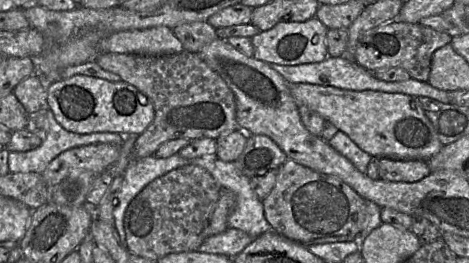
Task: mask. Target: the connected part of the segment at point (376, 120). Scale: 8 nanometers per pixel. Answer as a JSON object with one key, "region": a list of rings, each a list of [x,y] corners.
{"region":[[[289,83],[289,90],[298,106],[305,105],[319,113],[372,157],[428,161],[443,146],[417,96],[375,90],[354,91],[309,83]]]}

